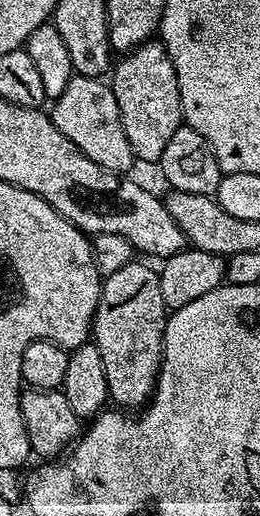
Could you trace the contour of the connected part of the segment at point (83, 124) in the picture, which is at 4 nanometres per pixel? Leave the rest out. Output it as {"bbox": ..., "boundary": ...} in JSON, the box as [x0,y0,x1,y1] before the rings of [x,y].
{"bbox":[50,73,134,176],"boundary":[[[73,73],[70,84],[66,84],[66,92],[51,103],[50,117],[52,123],[86,155],[94,164],[117,176],[127,175],[127,170],[134,165],[130,140],[126,140],[126,128],[122,128],[122,116],[118,112],[118,100],[114,100],[114,92],[107,81],[99,78],[87,78]]]}

